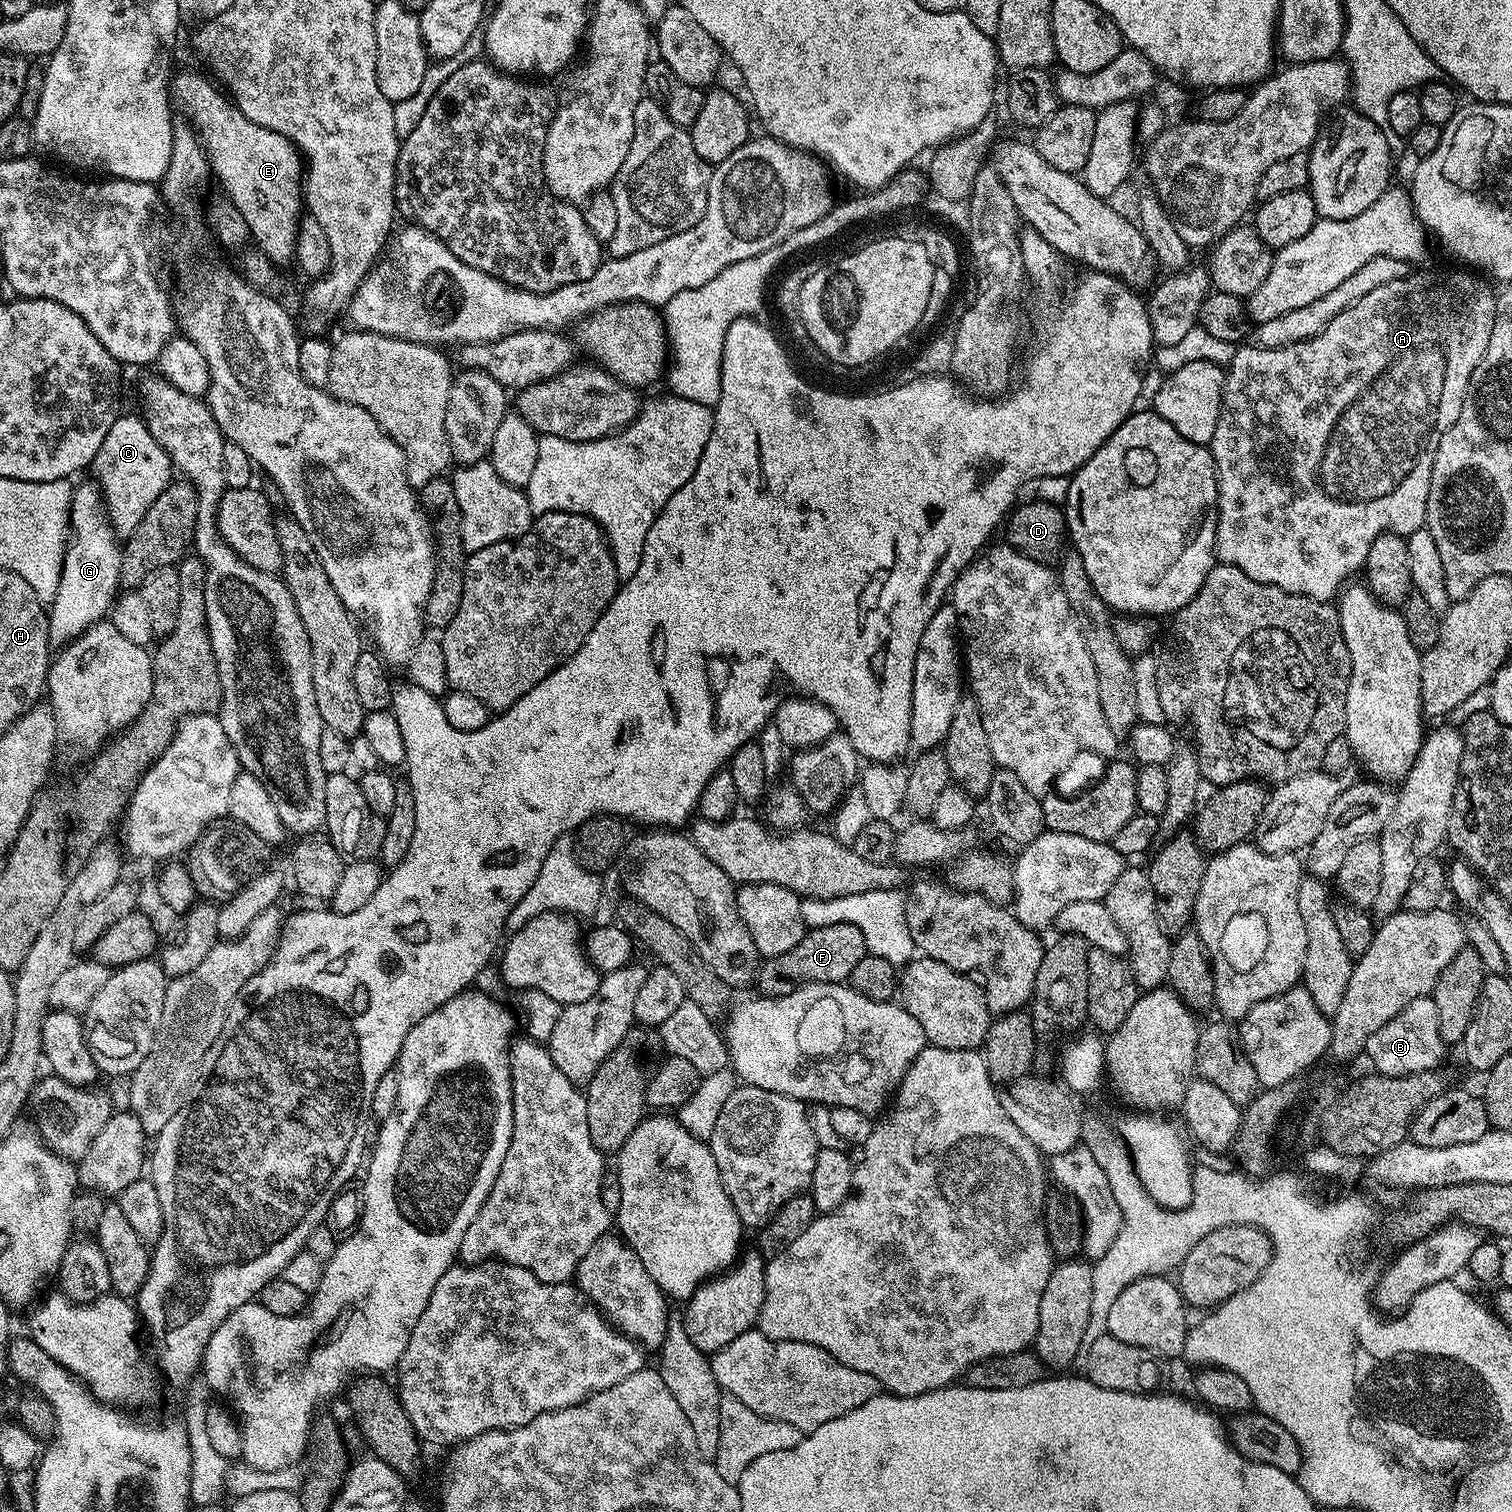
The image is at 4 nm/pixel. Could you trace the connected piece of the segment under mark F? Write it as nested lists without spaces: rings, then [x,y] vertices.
[[[838,924],[808,928],[798,946],[786,950],[786,954],[767,957],[761,963],[754,984],[760,987],[760,996],[785,996],[807,984],[844,984],[867,952],[858,926]]]

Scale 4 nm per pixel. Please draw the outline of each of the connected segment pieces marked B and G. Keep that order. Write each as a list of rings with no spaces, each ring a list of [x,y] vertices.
[[[1423,996],[1406,1006],[1382,1030],[1370,1038],[1366,1056],[1372,1059],[1377,1073],[1382,1076],[1407,1076],[1417,1072],[1435,1072],[1444,1060],[1446,1045],[1438,1030],[1438,1006],[1431,996]]]
[[[95,483],[75,485],[68,518],[70,539],[64,551],[64,569],[48,614],[48,633],[54,646],[68,644],[90,625],[101,623],[109,615],[120,588],[122,544],[108,520],[104,497]]]

